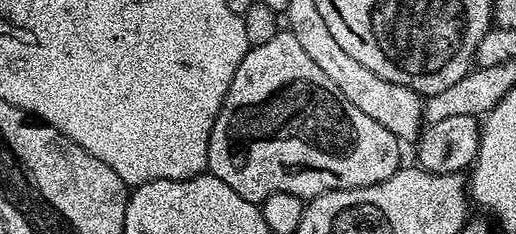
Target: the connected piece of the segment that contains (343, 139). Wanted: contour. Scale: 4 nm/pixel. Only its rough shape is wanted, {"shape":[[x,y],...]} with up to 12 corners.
{"shape":[[280,31],[250,46],[207,169],[241,199],[369,187],[401,142]]}

